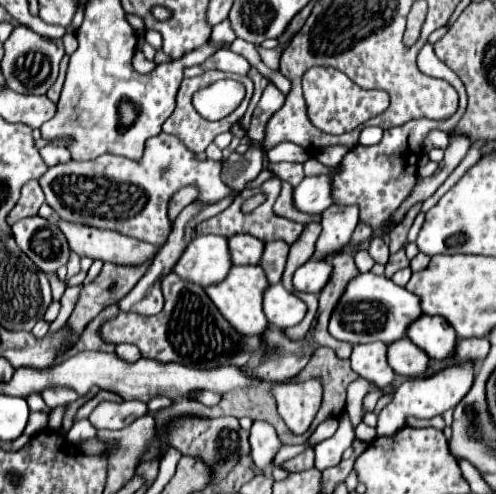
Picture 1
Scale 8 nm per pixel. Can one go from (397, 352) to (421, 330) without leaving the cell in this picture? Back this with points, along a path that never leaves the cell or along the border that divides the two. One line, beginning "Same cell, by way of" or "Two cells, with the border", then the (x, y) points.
Two cells, with the border (407, 336), (414, 345), (420, 347), (431, 359)

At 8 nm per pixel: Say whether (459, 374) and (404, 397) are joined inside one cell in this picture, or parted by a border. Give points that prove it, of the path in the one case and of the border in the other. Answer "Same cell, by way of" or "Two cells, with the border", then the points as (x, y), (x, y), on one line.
Same cell, by way of (433, 393)

